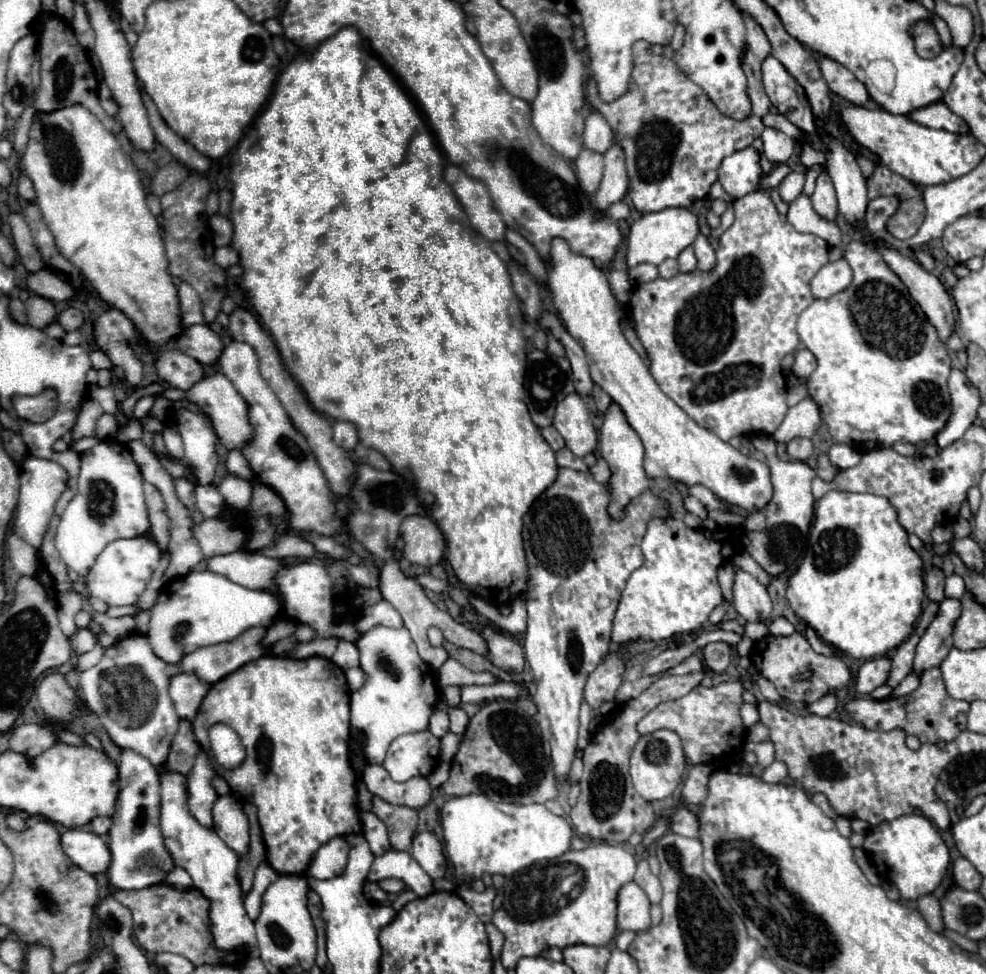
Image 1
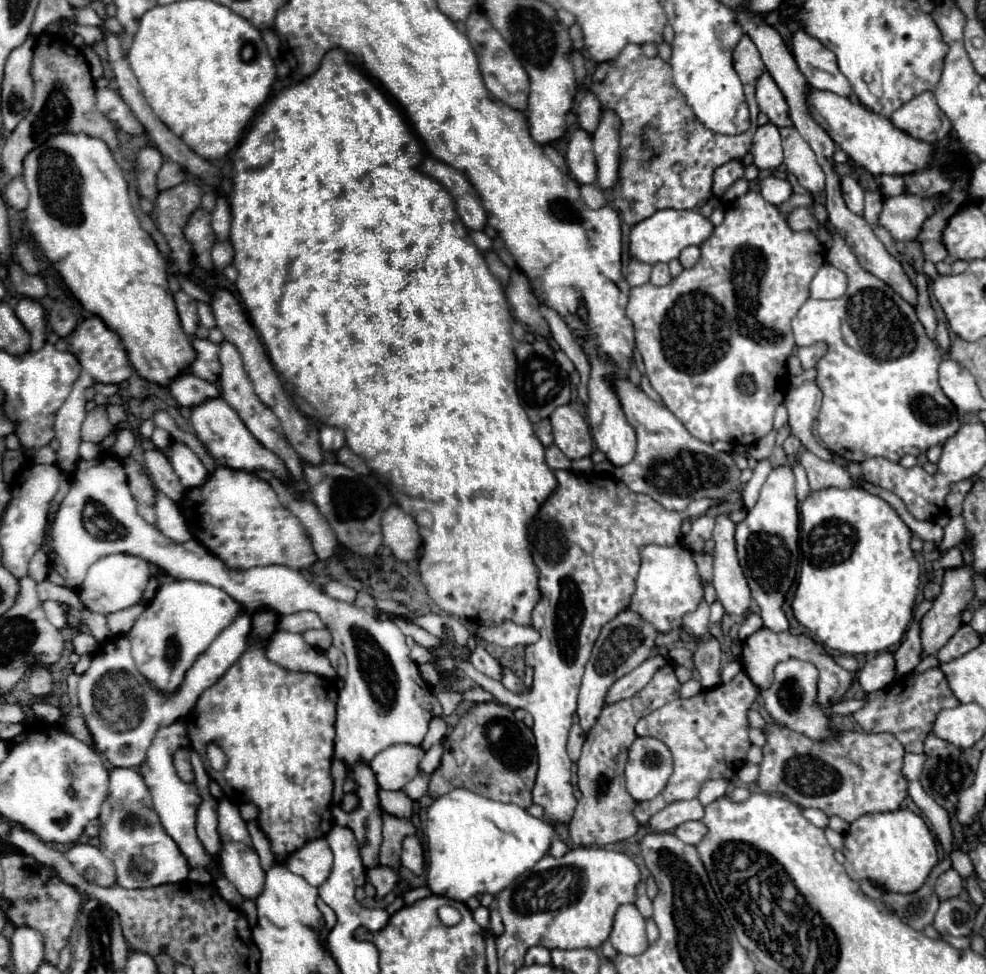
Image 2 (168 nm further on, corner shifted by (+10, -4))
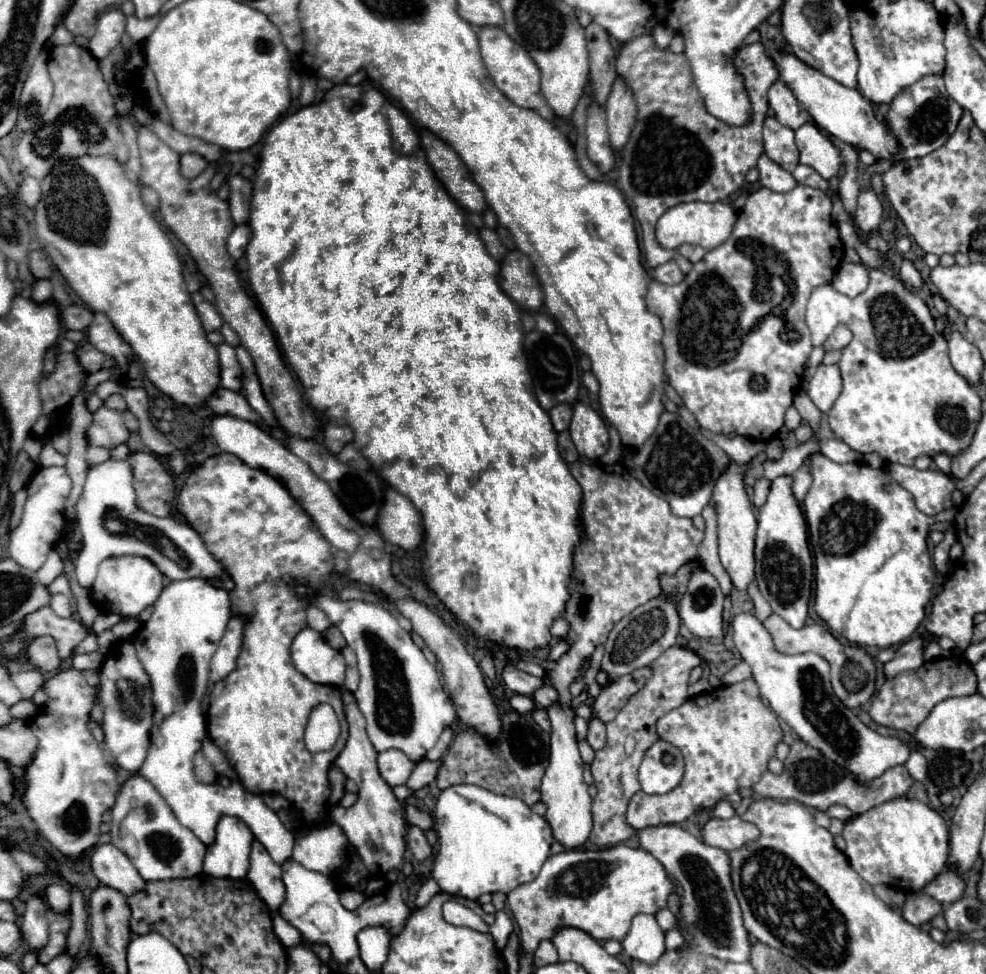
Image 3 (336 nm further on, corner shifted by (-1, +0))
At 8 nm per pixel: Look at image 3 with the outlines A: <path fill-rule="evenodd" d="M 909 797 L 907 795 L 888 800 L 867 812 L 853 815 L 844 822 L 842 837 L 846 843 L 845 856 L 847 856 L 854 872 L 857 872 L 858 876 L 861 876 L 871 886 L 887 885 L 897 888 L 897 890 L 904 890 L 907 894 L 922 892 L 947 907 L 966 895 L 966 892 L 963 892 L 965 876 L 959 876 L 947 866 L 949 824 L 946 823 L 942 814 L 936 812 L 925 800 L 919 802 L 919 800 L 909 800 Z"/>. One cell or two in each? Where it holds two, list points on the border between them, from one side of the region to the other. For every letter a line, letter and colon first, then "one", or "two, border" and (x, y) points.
A: two, border (947, 869), (945, 868), (938, 873), (921, 891)

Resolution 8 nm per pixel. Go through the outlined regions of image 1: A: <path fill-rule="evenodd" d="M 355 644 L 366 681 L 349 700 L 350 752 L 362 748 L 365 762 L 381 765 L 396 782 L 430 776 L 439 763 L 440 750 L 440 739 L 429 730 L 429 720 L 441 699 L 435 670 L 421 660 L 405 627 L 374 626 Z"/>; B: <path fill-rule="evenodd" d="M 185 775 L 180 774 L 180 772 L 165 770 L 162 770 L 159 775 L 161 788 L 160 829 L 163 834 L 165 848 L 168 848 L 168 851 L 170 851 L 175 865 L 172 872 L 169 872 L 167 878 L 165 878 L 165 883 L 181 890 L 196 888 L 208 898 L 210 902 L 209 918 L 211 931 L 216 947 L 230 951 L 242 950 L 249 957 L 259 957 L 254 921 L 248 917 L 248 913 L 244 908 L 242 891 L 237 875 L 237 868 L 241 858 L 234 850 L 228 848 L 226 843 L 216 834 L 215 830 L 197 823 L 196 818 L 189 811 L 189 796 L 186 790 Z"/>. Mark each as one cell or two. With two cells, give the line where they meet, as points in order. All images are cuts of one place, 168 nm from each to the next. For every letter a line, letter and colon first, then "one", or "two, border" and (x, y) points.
A: two, border (428, 729), (398, 735), (387, 747), (381, 765)
B: two, border (175, 867), (181, 867), (188, 874), (193, 887)

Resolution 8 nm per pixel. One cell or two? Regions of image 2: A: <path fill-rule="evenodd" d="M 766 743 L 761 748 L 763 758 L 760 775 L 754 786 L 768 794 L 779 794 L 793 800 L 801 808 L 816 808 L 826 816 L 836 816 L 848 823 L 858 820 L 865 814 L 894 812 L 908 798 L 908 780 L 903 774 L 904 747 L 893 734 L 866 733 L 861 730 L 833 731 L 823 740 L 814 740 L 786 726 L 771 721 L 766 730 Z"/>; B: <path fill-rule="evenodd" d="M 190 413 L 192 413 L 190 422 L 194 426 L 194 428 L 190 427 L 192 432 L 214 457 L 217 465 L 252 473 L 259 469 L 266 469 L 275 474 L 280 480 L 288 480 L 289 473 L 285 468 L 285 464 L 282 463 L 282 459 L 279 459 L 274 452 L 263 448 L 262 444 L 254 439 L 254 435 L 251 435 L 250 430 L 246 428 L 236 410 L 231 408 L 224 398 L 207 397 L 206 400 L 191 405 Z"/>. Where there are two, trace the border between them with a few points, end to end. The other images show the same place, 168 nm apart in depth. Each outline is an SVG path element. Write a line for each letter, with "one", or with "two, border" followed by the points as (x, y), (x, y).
A: one
B: one

